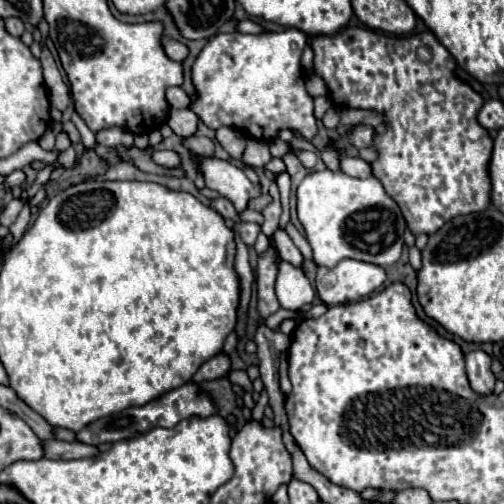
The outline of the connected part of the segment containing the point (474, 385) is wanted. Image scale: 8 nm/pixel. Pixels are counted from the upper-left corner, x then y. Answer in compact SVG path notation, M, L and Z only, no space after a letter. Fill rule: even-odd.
M471 351L465 361L471 389L477 395L491 395L495 387L495 375L491 373L491 357L485 351Z

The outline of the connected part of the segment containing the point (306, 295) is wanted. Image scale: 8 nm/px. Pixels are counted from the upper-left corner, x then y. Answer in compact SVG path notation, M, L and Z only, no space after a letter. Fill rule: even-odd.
M281 261L281 265L279 265L275 293L277 293L281 307L291 309L291 311L301 309L303 305L307 305L315 299L313 285L307 279L305 271L301 267L295 267L289 261Z

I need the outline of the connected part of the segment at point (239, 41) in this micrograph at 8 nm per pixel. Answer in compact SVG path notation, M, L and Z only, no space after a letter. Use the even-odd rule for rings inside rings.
M285 29L285 31L271 31L261 35L245 35L245 33L219 33L211 39L201 53L197 55L195 63L191 65L191 81L197 93L197 99L191 101L189 109L211 129L231 127L243 131L251 139L273 143L279 131L289 129L299 133L305 139L313 139L317 135L317 119L313 113L313 97L307 93L303 77L301 77L301 53L307 45L307 37L299 29Z

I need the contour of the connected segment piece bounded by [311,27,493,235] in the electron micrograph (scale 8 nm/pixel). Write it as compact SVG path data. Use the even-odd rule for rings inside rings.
M345 27L335 35L315 37L311 47L315 51L315 73L325 79L333 105L375 109L385 115L389 127L383 135L375 137L379 159L371 163L371 167L387 195L399 205L413 235L435 233L443 223L457 215L485 211L489 207L487 163L491 157L493 139L477 123L477 111L483 105L483 99L469 85L459 81L459 77L453 73L455 59L431 31L387 37L381 31L367 27ZM419 47L429 47L429 61L421 61L417 57Z

